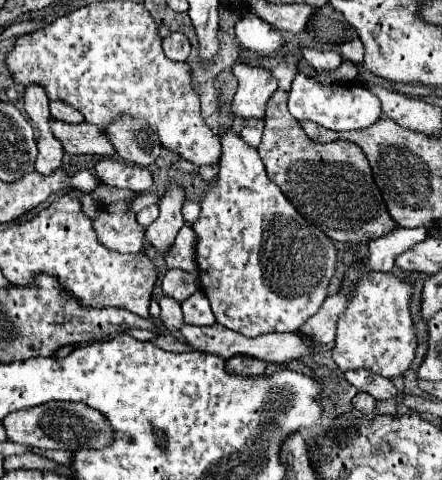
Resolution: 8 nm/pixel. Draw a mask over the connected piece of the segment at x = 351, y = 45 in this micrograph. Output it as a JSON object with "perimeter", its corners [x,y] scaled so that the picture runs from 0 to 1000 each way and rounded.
{"perimeter":[[[799,79],[790,88],[776,88],[771,92],[771,117],[781,125],[794,125],[803,133],[817,133],[821,129],[821,92],[812,79]]]}

